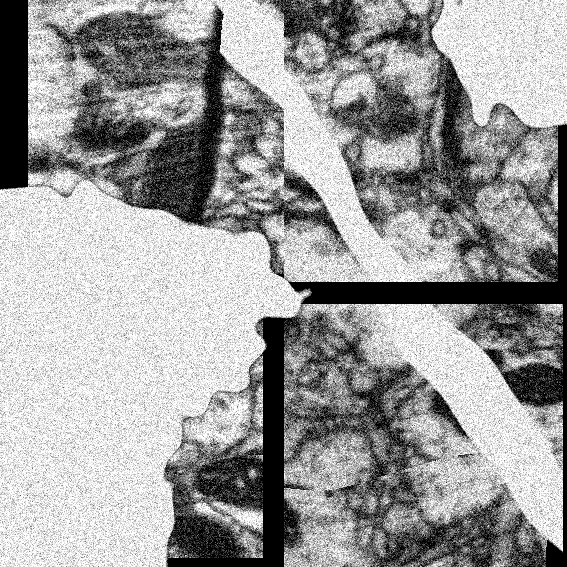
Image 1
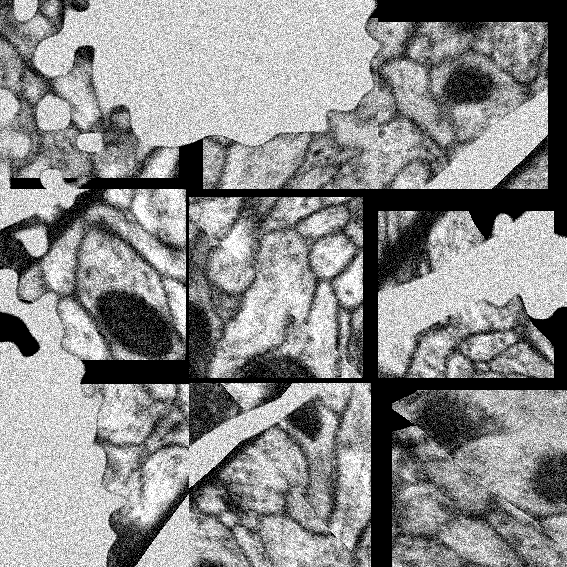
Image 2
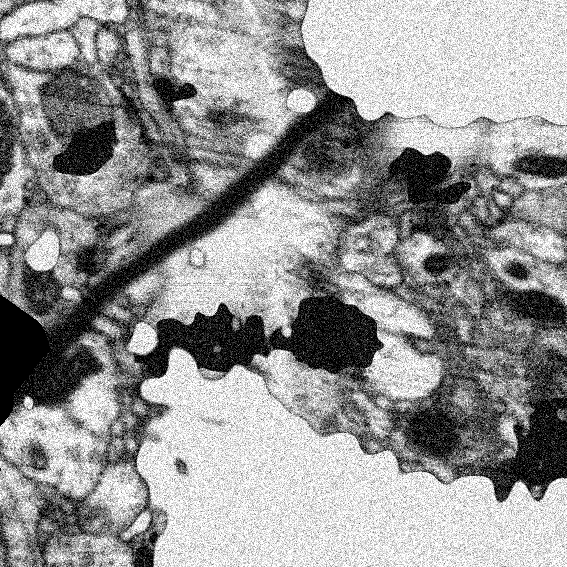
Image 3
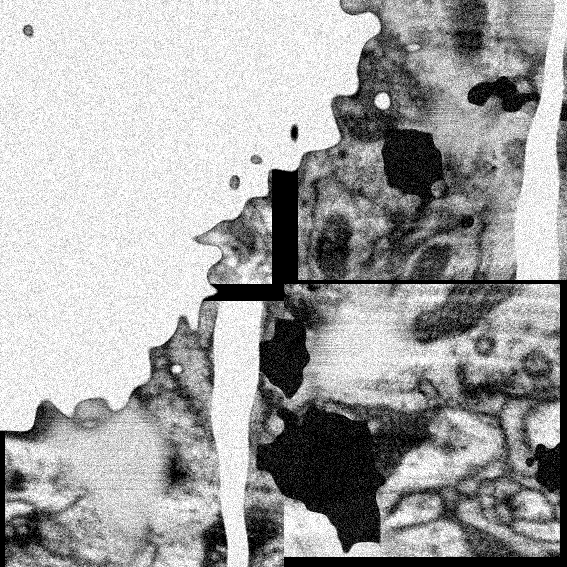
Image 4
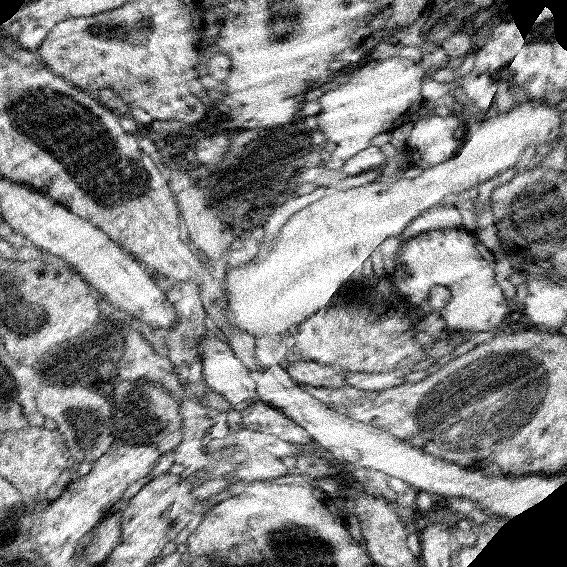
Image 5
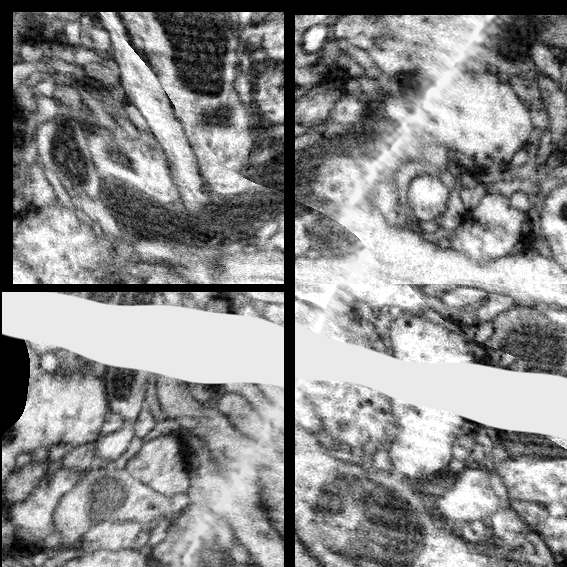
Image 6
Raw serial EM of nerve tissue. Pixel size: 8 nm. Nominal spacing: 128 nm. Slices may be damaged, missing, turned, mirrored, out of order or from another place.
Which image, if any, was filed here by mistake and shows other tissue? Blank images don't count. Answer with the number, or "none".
2

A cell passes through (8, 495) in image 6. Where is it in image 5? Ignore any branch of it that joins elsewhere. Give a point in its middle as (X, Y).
(106, 538)

